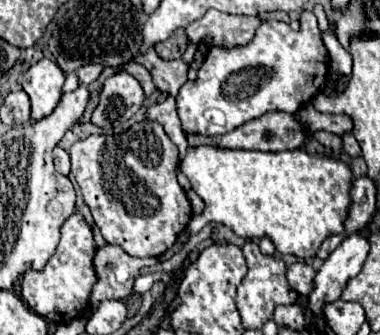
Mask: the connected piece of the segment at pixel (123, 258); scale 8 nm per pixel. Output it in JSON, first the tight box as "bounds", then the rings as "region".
{"bounds":[90,245,158,311],"region":[[[104,245],[94,255],[94,267],[98,273],[98,283],[94,285],[90,309],[94,311],[102,299],[128,299],[132,293],[134,279],[138,277],[138,271],[148,265],[156,265],[158,257],[148,259],[134,259],[128,253],[124,253],[118,245]]]}

